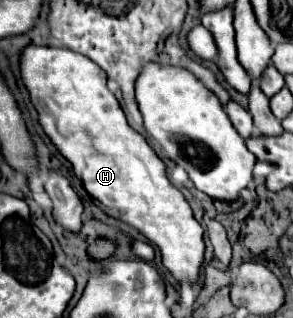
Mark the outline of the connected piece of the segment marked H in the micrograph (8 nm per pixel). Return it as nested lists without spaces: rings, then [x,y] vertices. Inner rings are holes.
[[[28,45],[22,51],[22,79],[26,89],[30,91],[34,107],[38,109],[42,129],[60,149],[60,153],[74,165],[74,173],[82,179],[84,189],[92,195],[92,199],[98,201],[104,213],[124,219],[124,223],[136,227],[154,245],[158,245],[164,259],[164,267],[170,269],[170,273],[178,281],[194,283],[204,261],[204,231],[200,223],[194,219],[192,209],[184,199],[182,191],[170,183],[166,175],[166,165],[150,149],[146,139],[128,125],[126,115],[120,109],[120,103],[106,85],[106,73],[94,61],[70,49]]]

